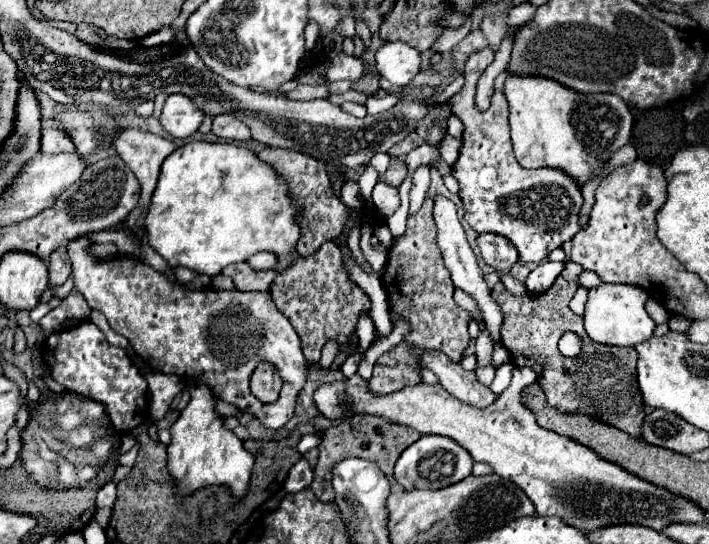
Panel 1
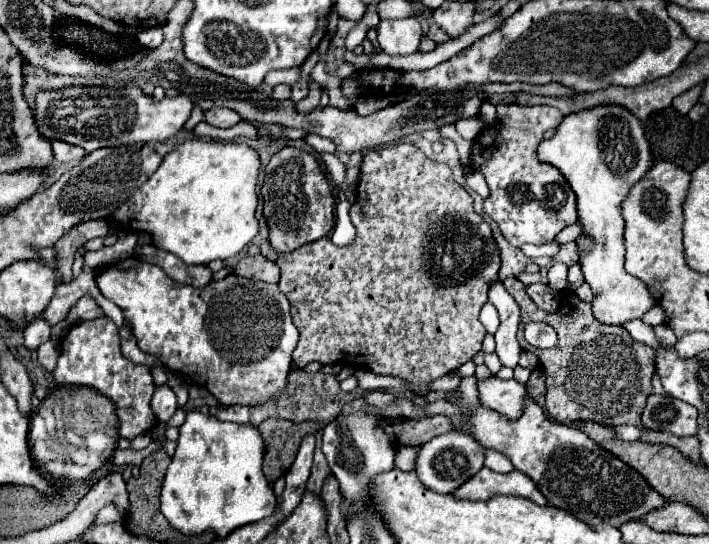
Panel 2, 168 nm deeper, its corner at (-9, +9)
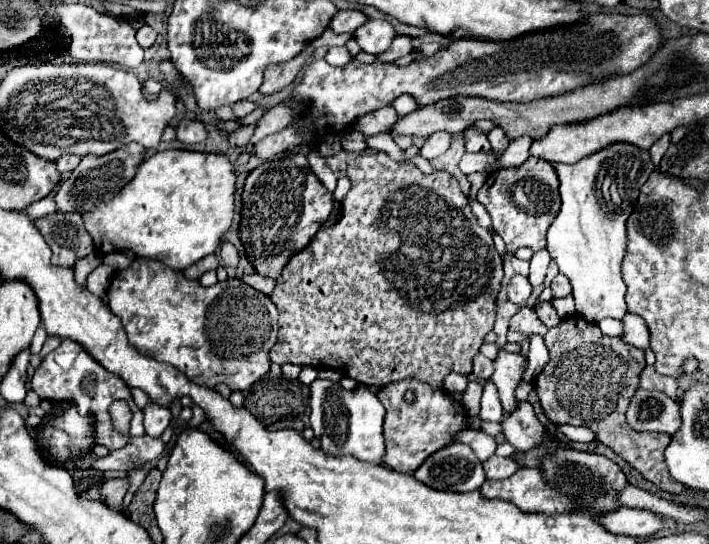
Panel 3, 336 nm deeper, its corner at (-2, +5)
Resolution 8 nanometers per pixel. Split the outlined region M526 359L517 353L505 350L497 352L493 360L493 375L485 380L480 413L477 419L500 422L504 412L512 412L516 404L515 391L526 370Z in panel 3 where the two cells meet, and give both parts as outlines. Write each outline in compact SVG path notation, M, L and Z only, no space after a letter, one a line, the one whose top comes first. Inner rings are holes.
M505 350L497 352L493 360L494 372L491 380L497 386L504 412L512 412L516 404L515 391L526 370L526 359L517 353Z
M491 378L485 380L485 386L481 397L480 413L477 419L486 422L500 422L504 413L501 398L495 383Z

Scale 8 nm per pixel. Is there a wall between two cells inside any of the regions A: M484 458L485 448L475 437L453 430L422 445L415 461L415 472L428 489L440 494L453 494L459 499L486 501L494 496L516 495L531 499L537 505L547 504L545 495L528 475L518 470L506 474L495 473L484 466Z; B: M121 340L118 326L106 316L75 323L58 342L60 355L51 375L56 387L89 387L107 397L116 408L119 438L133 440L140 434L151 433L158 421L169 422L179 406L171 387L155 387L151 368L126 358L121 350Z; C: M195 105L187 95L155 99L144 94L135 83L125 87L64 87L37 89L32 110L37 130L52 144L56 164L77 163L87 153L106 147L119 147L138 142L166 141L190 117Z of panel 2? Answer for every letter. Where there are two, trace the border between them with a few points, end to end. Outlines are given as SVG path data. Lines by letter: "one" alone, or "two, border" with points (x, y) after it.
A: two, border (485, 466), (468, 479), (452, 493)
B: two, border (155, 387), (150, 399), (150, 407), (158, 420)
C: two, border (51, 142), (58, 139), (71, 145), (79, 146), (87, 152)

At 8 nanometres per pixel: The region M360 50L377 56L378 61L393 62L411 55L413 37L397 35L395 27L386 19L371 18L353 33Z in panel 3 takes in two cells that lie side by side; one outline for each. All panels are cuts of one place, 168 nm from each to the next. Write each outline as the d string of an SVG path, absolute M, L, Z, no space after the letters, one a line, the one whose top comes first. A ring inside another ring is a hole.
M371 18L353 33L360 50L376 56L385 54L394 43L395 27L386 19Z
M409 35L395 36L392 47L389 47L385 54L377 56L378 61L393 62L401 57L411 55L413 49L413 37Z

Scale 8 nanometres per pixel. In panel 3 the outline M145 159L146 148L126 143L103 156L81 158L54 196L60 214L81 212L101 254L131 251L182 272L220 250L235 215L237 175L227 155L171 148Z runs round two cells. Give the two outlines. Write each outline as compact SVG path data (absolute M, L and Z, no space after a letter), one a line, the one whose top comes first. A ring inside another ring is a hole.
M131 142L103 156L91 154L81 158L79 165L67 175L67 179L60 180L59 191L54 196L57 212L60 214L88 212L101 203L111 201L134 179L136 170L144 162L145 152L146 148L141 144Z
M171 148L160 150L144 159L134 179L123 187L119 195L95 209L82 212L84 225L101 254L131 251L136 257L161 261L166 267L182 272L220 250L225 233L231 229L235 215L237 175L227 155Z

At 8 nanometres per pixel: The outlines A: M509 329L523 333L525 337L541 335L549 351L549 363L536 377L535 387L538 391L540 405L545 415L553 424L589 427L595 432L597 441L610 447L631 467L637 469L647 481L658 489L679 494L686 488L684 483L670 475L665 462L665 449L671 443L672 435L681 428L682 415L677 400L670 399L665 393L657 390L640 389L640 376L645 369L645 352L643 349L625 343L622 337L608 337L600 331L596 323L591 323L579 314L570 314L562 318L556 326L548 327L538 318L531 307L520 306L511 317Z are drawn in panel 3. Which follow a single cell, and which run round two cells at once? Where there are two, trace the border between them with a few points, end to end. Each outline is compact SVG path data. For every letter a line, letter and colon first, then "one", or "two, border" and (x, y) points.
A: two, border (639, 387), (626, 408), (625, 418), (628, 424), (637, 431), (645, 430), (671, 436)

